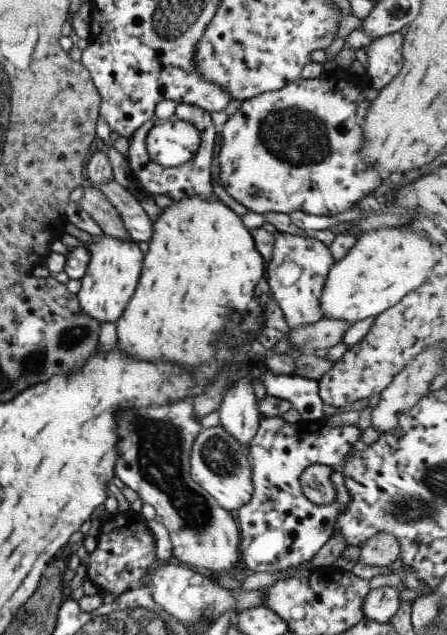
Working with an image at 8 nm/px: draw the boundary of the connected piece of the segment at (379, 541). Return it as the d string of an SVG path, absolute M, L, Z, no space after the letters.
M379 532L368 537L359 547L358 561L365 565L381 567L391 564L400 555L394 535Z

